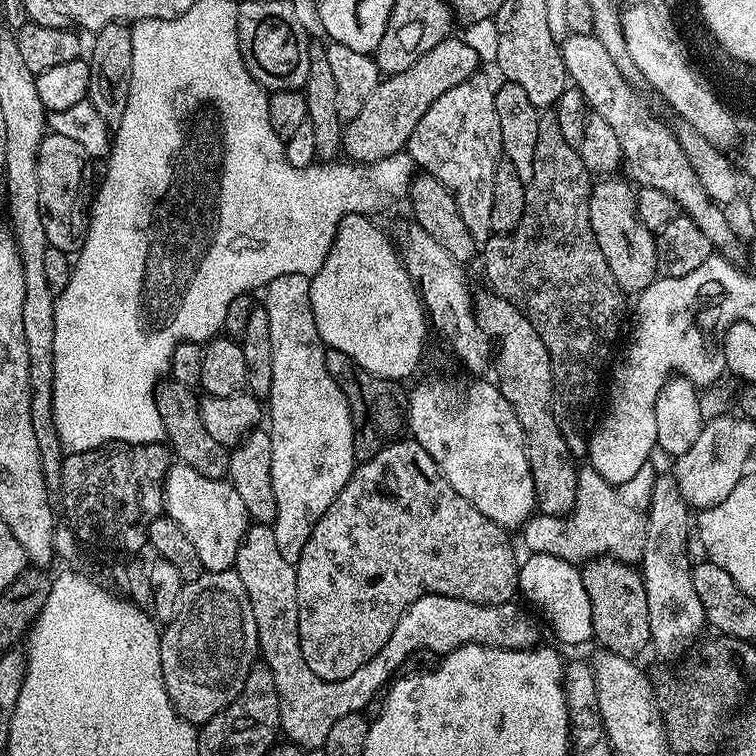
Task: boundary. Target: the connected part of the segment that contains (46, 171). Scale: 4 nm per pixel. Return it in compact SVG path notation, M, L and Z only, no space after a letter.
M47 133L36 154L36 174L38 176L38 206L41 210L42 227L45 231L47 247L65 250L79 249L81 233L76 233L76 203L80 200L84 170L88 157L78 142L56 133Z

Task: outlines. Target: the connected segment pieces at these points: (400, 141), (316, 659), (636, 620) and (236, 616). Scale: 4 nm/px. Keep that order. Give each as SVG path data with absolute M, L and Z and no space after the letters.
M453 34L438 42L438 46L426 50L426 54L422 54L422 58L418 58L418 62L405 72L385 75L380 84L374 86L374 94L366 98L366 106L362 106L358 118L343 125L343 155L349 161L367 166L375 160L403 153L410 134L414 134L414 126L418 126L426 109L439 96L446 94L446 90L467 80L481 64L471 46L459 35Z
M415 438L404 439L393 440L379 452L367 457L363 462L357 463L346 486L342 486L338 498L334 498L334 502L330 502L326 514L322 514L322 518L318 518L310 538L306 538L306 546L302 546L302 554L296 563L298 638L302 646L302 658L306 662L306 666L310 666L310 670L314 670L314 674L318 674L318 678L323 680L341 680L354 674L354 670L358 670L366 662L370 662L370 658L374 658L374 654L378 654L378 650L382 650L382 646L386 646L390 634L394 634L394 626L398 626L400 615L408 611L409 606L415 600L426 594L449 596L475 604L507 604L517 595L518 556L516 560L516 552L512 549L511 542L508 541L509 533L490 518L486 518L486 514L482 514L482 510L475 508L469 500L462 498L462 494L458 494L458 490L454 490L454 486L450 486L450 482L440 473L440 468L434 462L434 458L430 458L430 454L426 454L426 450Z
M595 556L580 568L580 577L582 586L586 586L586 598L590 598L595 641L619 656L639 657L639 652L652 643L650 610L646 606L646 586L641 569L613 556Z
M201 571L196 580L187 581L180 589L180 604L176 607L174 618L163 625L160 633L162 678L176 713L199 726L234 702L244 689L246 674L250 674L253 664L257 663L259 646L254 610L250 606L246 586L242 586L242 578L238 578L236 571Z

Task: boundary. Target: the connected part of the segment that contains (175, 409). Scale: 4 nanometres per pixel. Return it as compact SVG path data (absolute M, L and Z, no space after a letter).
M164 382L159 385L156 394L158 412L162 414L164 434L175 459L181 464L198 470L206 478L223 480L228 474L229 449L219 444L217 439L202 426L200 400L195 396L193 389L186 384Z

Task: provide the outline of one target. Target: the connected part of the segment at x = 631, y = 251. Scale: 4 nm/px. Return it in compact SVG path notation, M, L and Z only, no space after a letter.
M604 174L592 185L588 209L593 222L598 222L598 239L616 285L639 294L658 277L658 250L653 229L638 219L635 187L631 188L620 174Z

